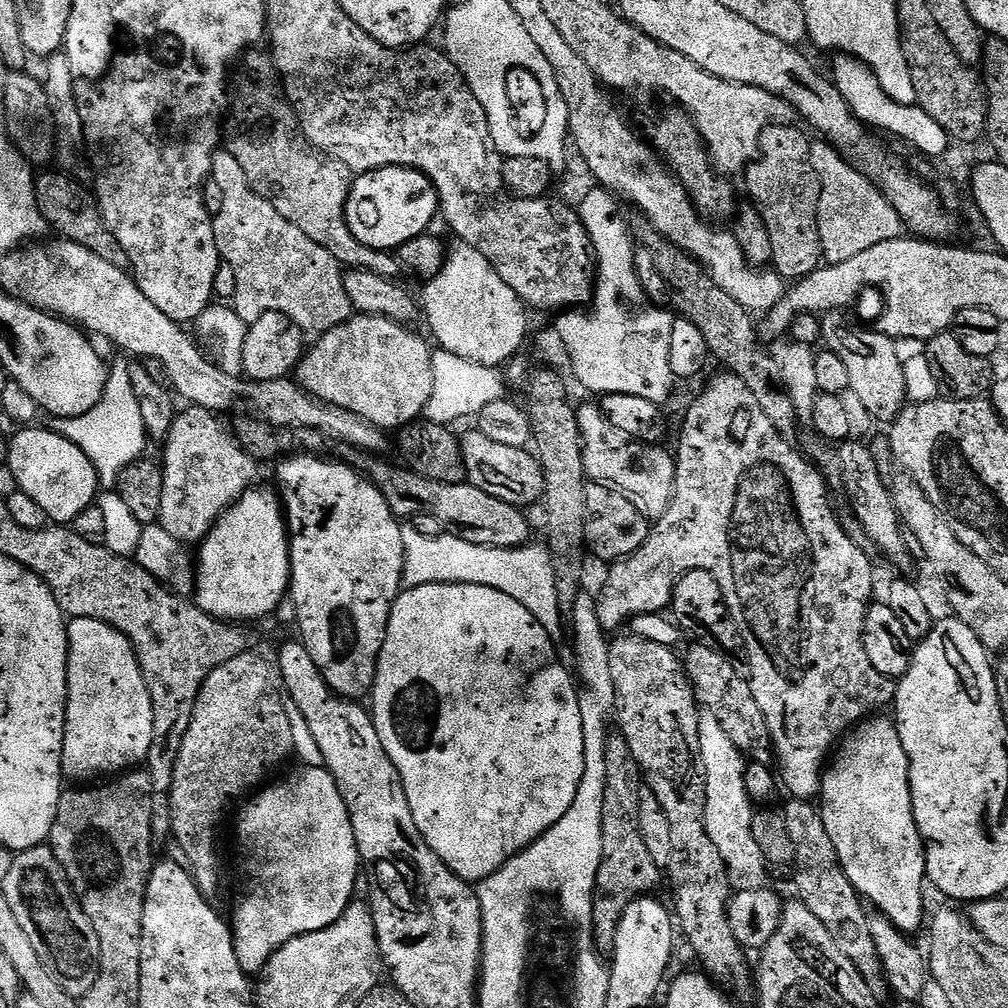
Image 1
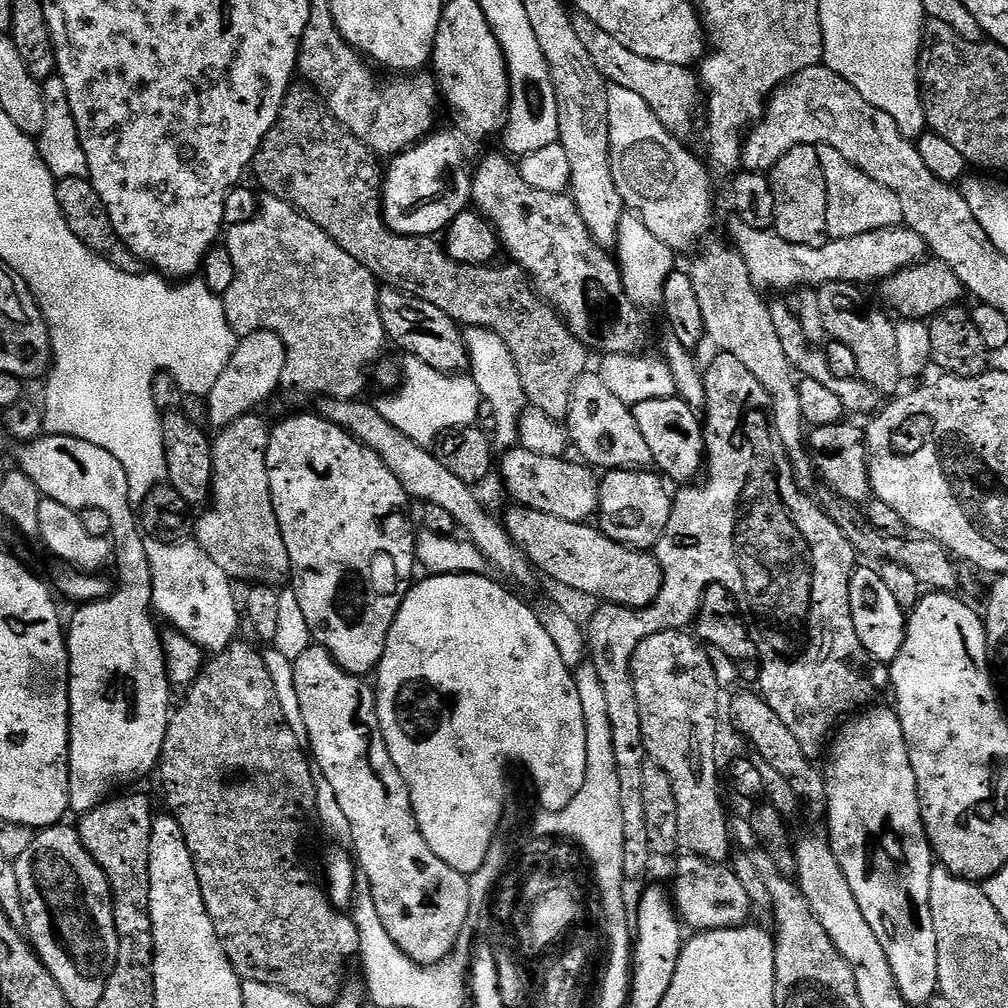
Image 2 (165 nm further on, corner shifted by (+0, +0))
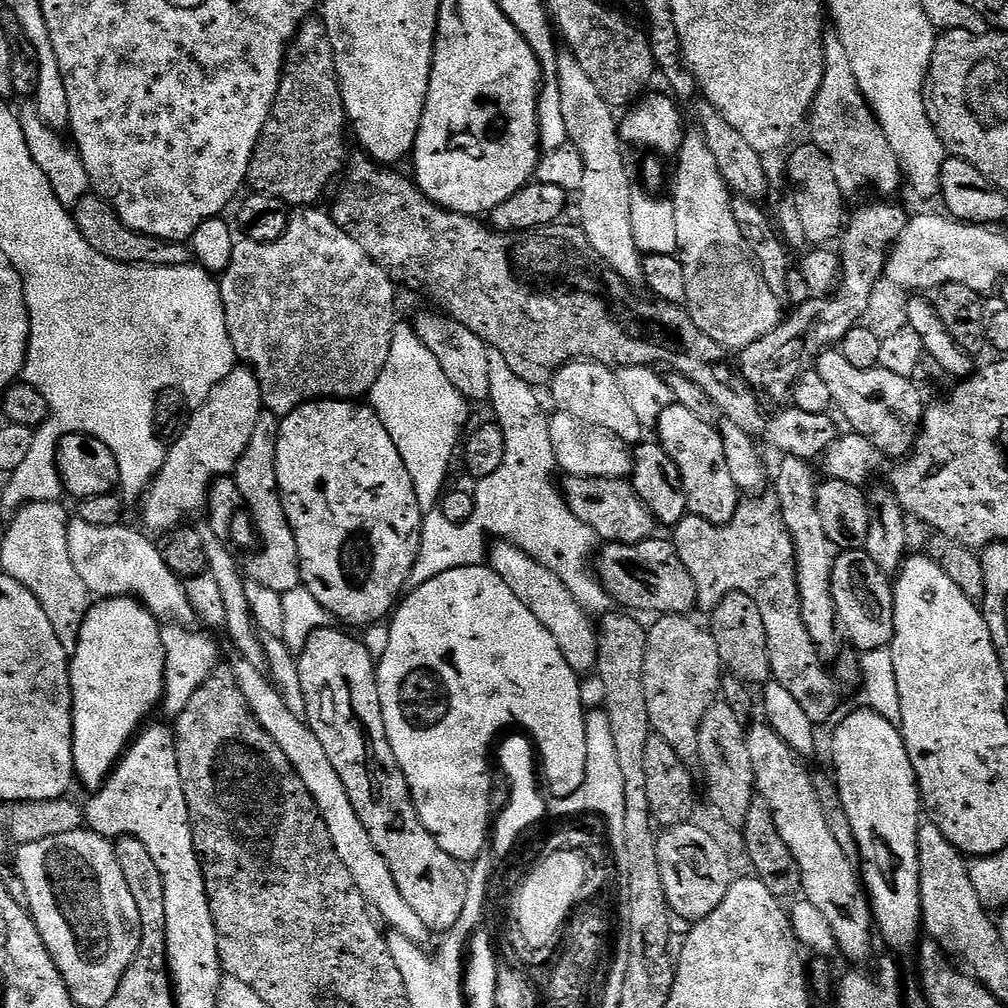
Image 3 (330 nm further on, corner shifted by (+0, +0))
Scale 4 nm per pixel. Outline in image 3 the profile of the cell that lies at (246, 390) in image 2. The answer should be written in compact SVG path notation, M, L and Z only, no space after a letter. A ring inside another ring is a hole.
M247 366L233 368L230 374L226 374L226 378L222 378L222 382L218 382L218 386L214 386L214 390L209 392L208 397L197 408L200 409L197 412L195 409L189 415L179 438L171 441L164 464L142 497L142 503L139 505L141 506L140 516L144 519L143 527L149 533L171 532L172 529L191 521L188 520L191 516L196 516L199 512L201 515L205 511L210 486L220 476L232 476L235 473L236 463L242 458L246 446L250 446L250 438L254 438L254 425L258 423L261 412L265 411L258 378Z

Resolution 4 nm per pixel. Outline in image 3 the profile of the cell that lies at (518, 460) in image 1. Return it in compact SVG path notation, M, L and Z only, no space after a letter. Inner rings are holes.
M565 475L562 480L562 495L570 506L574 518L586 522L601 541L614 544L637 544L653 539L658 521L651 510L638 498L631 483L621 478L582 478Z

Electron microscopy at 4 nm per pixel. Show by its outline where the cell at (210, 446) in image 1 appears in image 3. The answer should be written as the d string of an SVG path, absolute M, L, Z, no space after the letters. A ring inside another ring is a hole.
M267 410L261 412L258 423L254 425L254 438L250 438L250 446L246 446L242 458L236 463L234 479L238 490L242 490L244 508L252 511L252 520L256 523L257 534L260 535L260 553L246 562L243 561L243 571L247 579L258 582L258 586L266 586L266 590L283 594L301 587L302 581L298 542L294 542L294 530L290 530L290 522L286 518L286 510L282 506L278 490L276 455L279 437L278 417Z

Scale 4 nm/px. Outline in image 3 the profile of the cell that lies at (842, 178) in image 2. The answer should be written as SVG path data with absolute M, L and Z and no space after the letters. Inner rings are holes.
M828 34L824 37L824 84L818 90L816 101L812 104L810 113L810 125L812 124L811 143L818 146L818 150L822 150L822 154L826 154L826 158L830 158L830 167L834 169L834 178L838 178L838 190L844 193L845 197L852 198L855 192L860 192L863 188L873 188L876 192L881 192L881 197L892 198L896 191L899 190L900 184L902 188L902 173L900 170L900 160L894 154L894 150L890 150L890 142L886 142L886 134L880 129L880 124L876 121L876 116L868 106L868 101L864 99L864 95L860 93L860 87L856 84L854 78L854 70L850 66L850 58L846 54L846 46L842 46L840 37L835 34Z

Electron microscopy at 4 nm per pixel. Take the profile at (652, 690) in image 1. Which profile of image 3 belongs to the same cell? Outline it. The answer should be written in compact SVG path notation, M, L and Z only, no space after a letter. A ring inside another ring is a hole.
M661 615L647 629L646 666L644 667L644 685L646 686L646 710L650 714L652 731L662 737L670 746L674 746L674 754L686 762L695 761L698 757L698 730L706 710L717 703L722 692L722 665L718 646L714 642L711 631L694 621L687 615Z

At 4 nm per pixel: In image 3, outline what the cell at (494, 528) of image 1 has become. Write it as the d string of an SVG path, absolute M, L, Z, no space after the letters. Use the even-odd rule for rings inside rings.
M653 538L637 544L605 543L595 557L594 567L597 580L621 609L636 614L656 612L652 614L683 616L696 608L694 578L690 578L690 570L682 566L682 558L678 558L671 539Z

